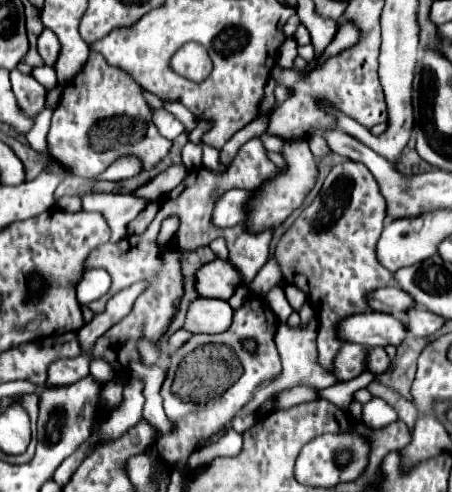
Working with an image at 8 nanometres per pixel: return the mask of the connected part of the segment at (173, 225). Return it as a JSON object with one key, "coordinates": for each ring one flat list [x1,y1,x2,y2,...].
{"coordinates":[[167,218,167,220,163,222,163,230,161,230,161,234,159,234,159,240,161,240,161,242,167,242,167,240,173,236,173,232,177,230,177,224,179,224,177,218]]}

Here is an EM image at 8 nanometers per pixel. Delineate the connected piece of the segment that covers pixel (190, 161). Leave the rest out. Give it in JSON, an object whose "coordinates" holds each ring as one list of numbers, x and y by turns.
{"coordinates":[[187,142,183,148,183,166,187,170,197,170,201,166,201,156,203,156,203,144]]}

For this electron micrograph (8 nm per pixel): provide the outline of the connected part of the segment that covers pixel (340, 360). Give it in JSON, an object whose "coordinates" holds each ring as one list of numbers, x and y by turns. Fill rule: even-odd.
{"coordinates":[[347,344,335,358,335,376,343,382,361,376,367,370,367,346]]}

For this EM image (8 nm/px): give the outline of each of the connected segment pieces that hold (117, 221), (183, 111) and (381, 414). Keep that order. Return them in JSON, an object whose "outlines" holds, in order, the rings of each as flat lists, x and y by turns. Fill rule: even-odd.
{"outlines":[[[87,194,81,198,83,210,99,210,105,212,109,226,113,228,111,242,117,242,127,236,127,224,145,210,151,202,159,200,147,200,133,194]],[[165,100,163,108,167,112,171,112,179,122,183,122,183,126,185,126,187,132,191,132,195,128,195,116,193,116,193,112,189,112,181,102,177,102,177,100]],[[373,397,363,406,363,410,361,410,361,420,367,422,369,428,379,430,379,428,383,428,385,424,391,424,391,422,399,420,399,416,397,416,397,412,384,400]]]}

